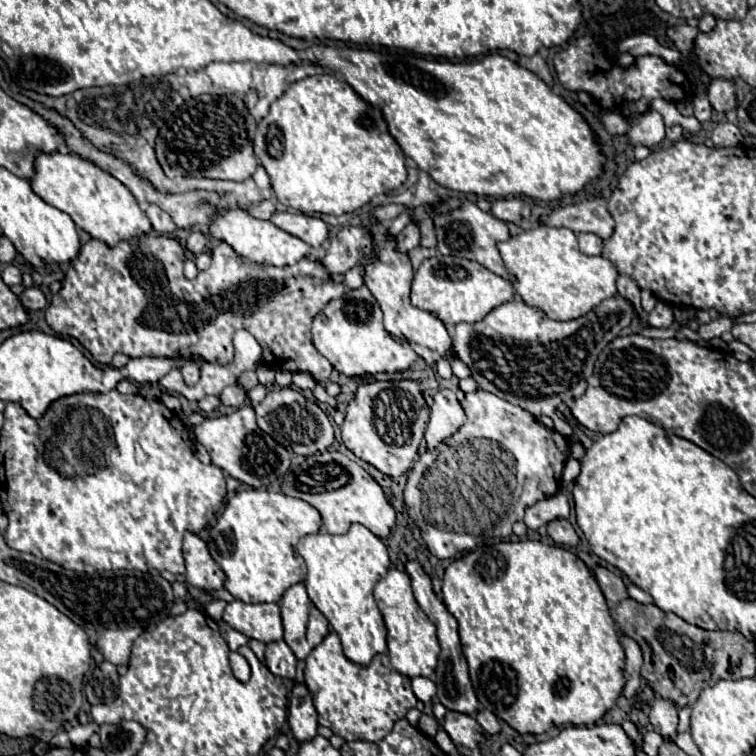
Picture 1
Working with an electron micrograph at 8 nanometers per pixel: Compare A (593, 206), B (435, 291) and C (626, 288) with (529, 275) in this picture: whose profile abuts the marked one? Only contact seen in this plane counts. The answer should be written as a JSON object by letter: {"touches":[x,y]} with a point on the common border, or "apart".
{"A":{"touches":[558,227]},"B":{"touches":[514,290]},"C":{"touches":[616,284]}}

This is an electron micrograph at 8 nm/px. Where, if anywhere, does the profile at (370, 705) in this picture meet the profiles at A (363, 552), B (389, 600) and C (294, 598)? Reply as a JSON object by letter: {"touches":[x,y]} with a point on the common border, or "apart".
{"A":{"touches":[348,658]},"B":{"touches":[395,668]},"C":{"touches":[317,645]}}

